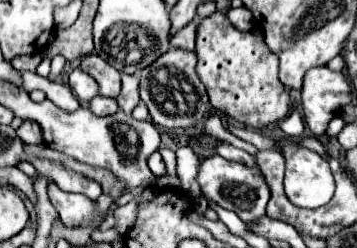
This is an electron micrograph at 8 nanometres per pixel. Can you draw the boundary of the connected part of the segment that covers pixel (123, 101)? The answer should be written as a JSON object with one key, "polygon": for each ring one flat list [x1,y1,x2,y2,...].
{"polygon":[[121,73,121,91,120,95,116,97,120,109,124,113,132,113,132,109,140,103,138,97,138,75,129,75]]}

